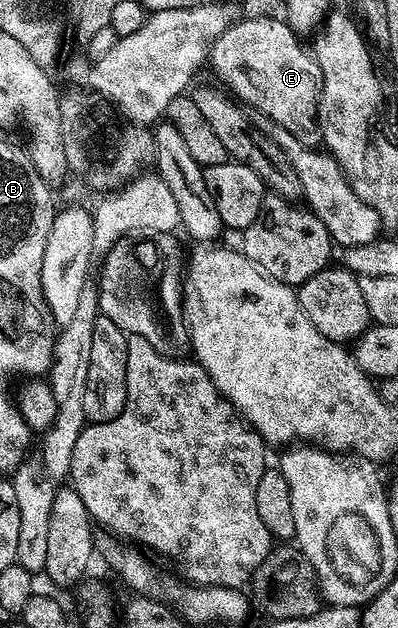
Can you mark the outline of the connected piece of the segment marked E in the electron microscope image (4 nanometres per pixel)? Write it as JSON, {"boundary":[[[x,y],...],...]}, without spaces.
{"boundary":[[[279,17],[242,18],[216,38],[210,48],[208,64],[209,67],[214,67],[215,74],[223,80],[221,83],[247,109],[253,110],[259,117],[267,116],[270,124],[284,126],[284,130],[288,130],[292,138],[300,138],[300,142],[314,146],[320,140],[318,95],[322,88],[322,75],[319,64],[315,62],[313,55],[307,49],[304,50],[299,40],[301,39],[297,32]]]}

